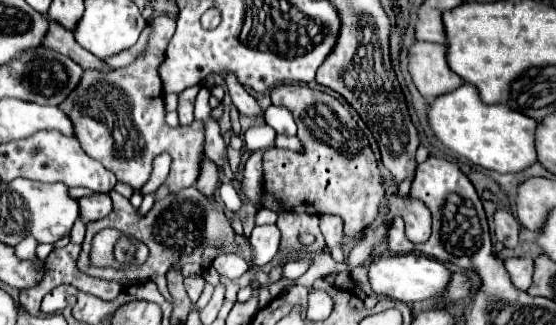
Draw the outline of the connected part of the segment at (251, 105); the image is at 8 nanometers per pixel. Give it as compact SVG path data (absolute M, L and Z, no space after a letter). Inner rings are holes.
M223 73L223 81L227 85L227 91L233 99L233 105L239 109L241 115L257 115L259 113L259 105L257 101L247 93L247 89L239 83L239 79L231 73Z

